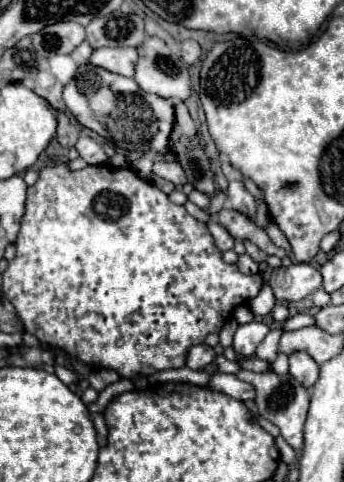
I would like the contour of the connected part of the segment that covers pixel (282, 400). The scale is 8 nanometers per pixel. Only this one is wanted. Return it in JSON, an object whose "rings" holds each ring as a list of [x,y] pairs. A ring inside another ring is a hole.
{"rings":[[[239,371],[237,377],[241,381],[247,381],[255,387],[257,397],[255,403],[259,407],[259,413],[263,419],[271,421],[273,425],[279,427],[281,435],[285,437],[285,441],[299,451],[303,447],[303,425],[305,425],[305,417],[307,417],[307,409],[309,409],[309,389],[303,387],[301,383],[295,383],[295,379],[291,379],[291,375],[277,375],[277,373],[253,373],[253,371]]]}

